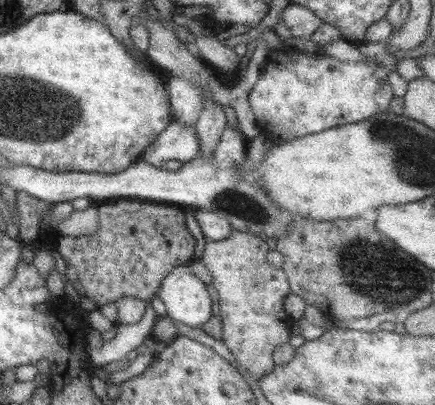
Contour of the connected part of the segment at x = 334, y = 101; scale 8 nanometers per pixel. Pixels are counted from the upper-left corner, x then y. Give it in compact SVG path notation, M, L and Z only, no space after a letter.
M273 49L268 52L266 63L260 70L258 80L250 88L247 100L262 134L266 134L266 137L274 142L294 140L341 124L365 121L368 116L386 111L394 95L386 79L387 72L388 70L381 64L376 64L372 57L366 57L362 62L350 63L339 62L330 55L306 56L296 50L274 52Z

